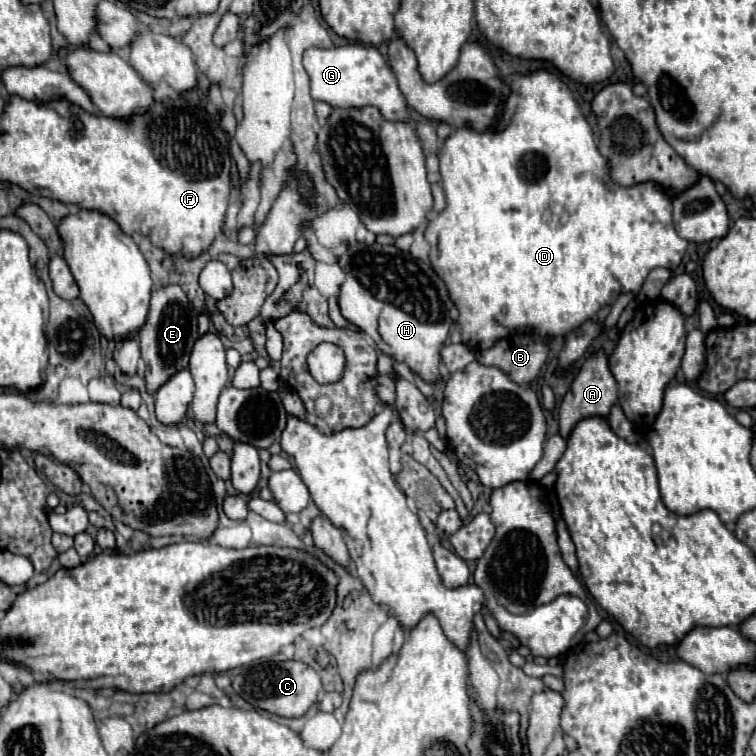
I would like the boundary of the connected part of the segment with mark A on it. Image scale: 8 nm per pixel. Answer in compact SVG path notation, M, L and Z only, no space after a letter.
M599 348L593 356L589 356L581 370L577 372L569 392L565 394L561 406L559 406L559 430L561 430L561 436L567 438L569 432L573 430L575 422L587 418L587 416L607 416L611 406L617 402L617 382L609 370L609 362L607 362L607 356L603 352L603 348Z

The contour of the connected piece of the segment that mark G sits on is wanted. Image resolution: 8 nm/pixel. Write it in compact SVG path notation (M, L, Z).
M349 42L333 48L307 48L303 52L303 66L311 80L313 100L341 108L347 108L349 104L357 108L369 104L379 108L385 120L409 120L405 98L397 88L397 80L375 46Z

